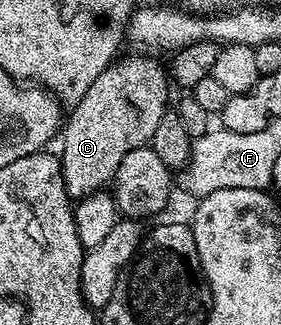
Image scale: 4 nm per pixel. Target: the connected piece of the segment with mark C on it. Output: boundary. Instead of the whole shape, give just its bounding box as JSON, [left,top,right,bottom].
[59,54,171,198]

